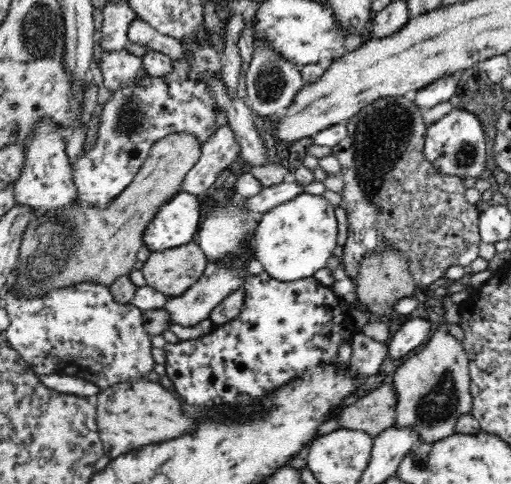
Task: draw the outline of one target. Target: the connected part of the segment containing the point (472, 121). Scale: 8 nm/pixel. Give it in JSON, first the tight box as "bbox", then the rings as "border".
{"bbox":[424,108,488,179],"border":[[[453,108],[448,114],[431,124],[425,137],[424,153],[440,173],[446,176],[481,179],[488,175],[487,146],[481,121],[470,111]]]}

